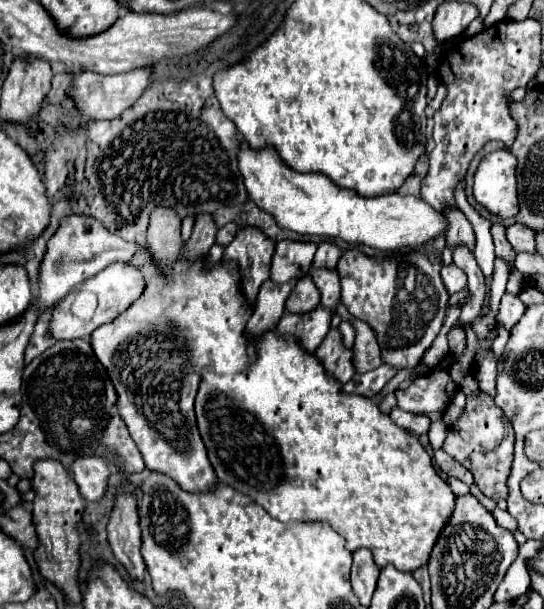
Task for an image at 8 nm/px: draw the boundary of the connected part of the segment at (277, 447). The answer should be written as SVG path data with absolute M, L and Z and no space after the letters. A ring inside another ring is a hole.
M141 246L127 264L143 274L145 290L121 316L91 334L91 348L111 376L119 414L145 466L171 476L189 492L205 492L217 480L229 484L281 522L327 520L345 538L351 552L369 548L379 568L393 564L397 570L413 572L427 564L435 538L455 508L455 494L435 472L421 442L383 414L373 398L343 392L339 380L323 368L315 354L307 354L291 334L279 336L275 330L267 330L255 344L257 360L249 362L245 326L253 308L245 304L241 280L235 280L237 270L231 262L221 260L207 268L207 256L189 262L181 254L171 274L163 274L149 246ZM227 397L237 402L237 418L233 418Z

